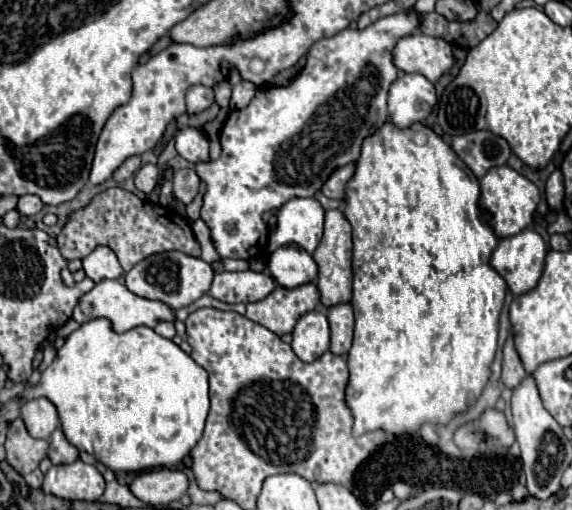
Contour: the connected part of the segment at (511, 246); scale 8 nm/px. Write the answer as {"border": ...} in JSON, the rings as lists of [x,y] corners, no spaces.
{"border":[[[525,229],[513,237],[499,239],[491,255],[493,269],[507,281],[513,295],[533,289],[543,273],[547,247],[539,233]]]}

